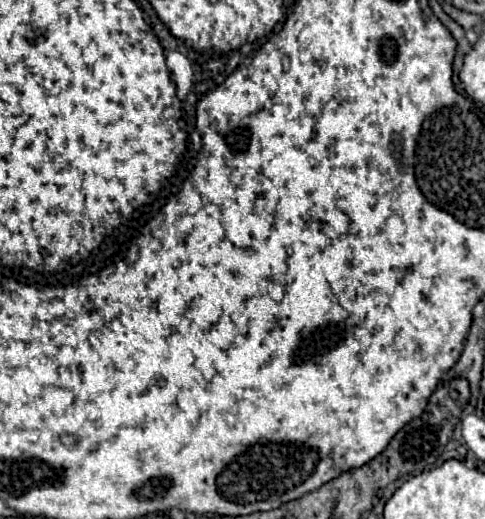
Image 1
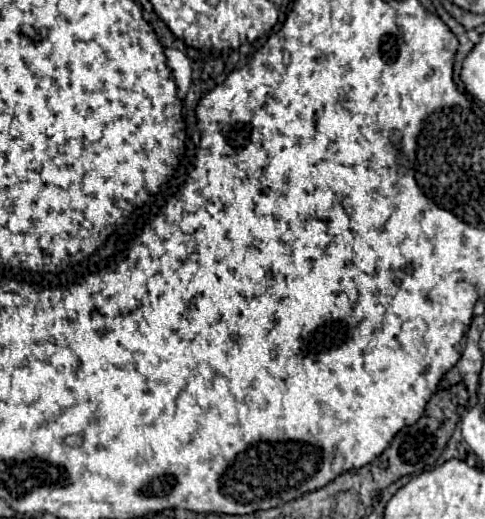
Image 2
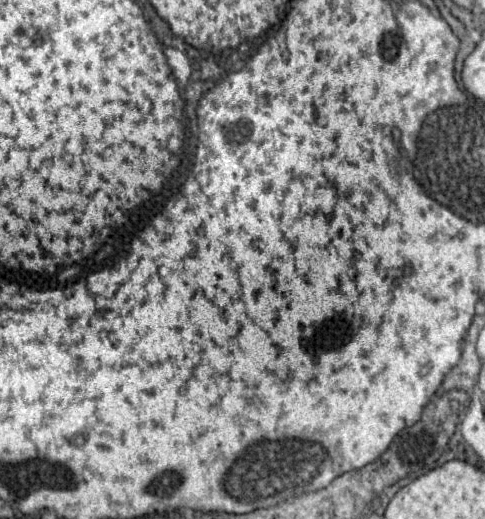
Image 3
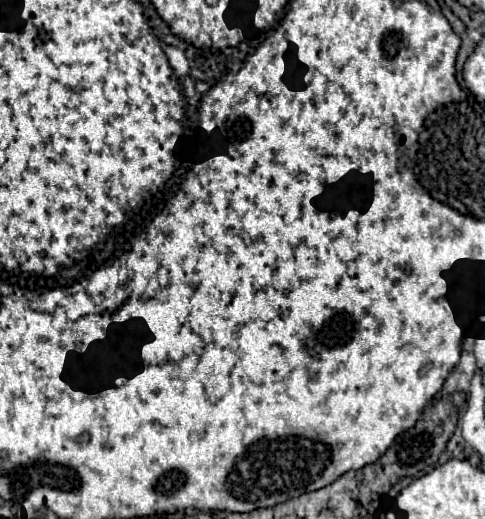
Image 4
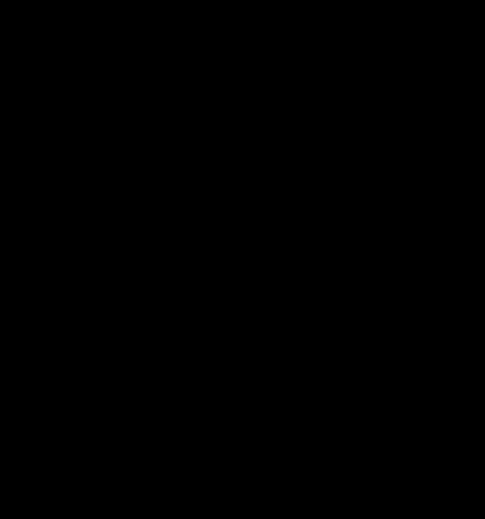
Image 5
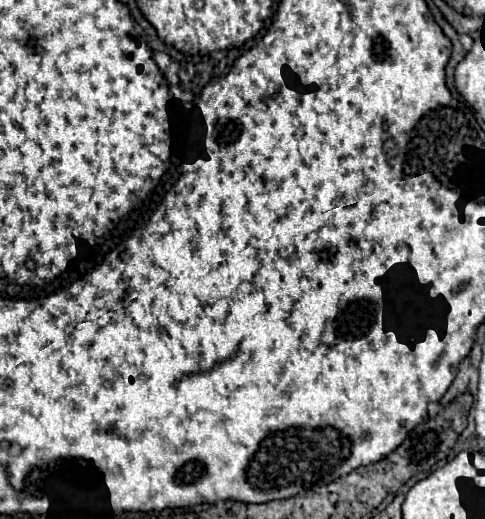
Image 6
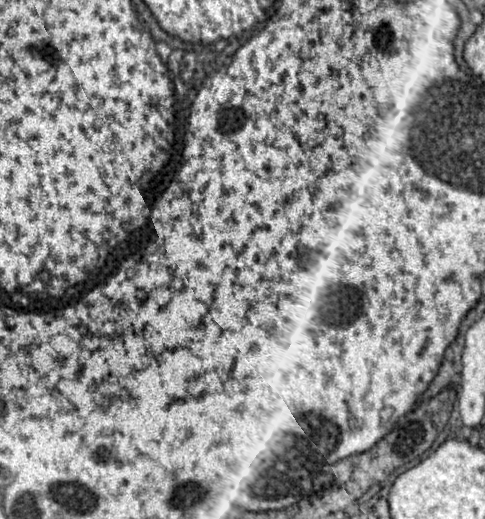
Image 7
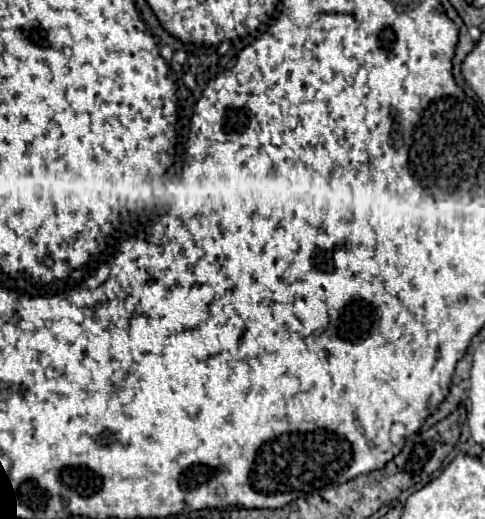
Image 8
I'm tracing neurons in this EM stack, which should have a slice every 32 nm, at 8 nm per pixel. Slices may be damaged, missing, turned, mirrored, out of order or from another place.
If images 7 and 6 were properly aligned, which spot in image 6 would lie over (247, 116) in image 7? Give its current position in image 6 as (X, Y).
(245, 126)

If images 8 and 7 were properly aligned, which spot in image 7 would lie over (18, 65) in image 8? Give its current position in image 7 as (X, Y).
(28, 82)

